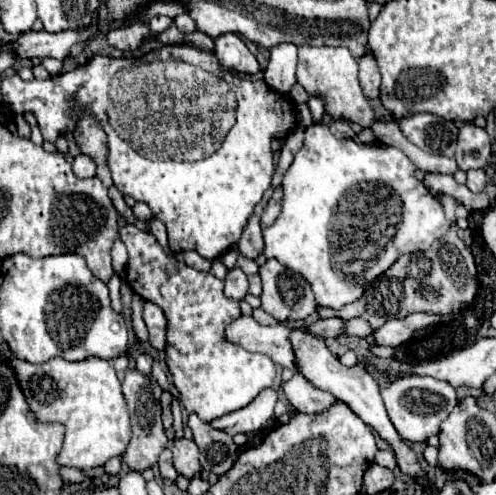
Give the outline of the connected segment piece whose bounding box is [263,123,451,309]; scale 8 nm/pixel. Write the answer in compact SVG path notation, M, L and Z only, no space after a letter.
M313 123L305 129L303 147L295 153L283 177L281 215L271 227L263 229L263 253L303 275L321 307L341 309L359 299L365 285L387 271L397 255L427 251L449 227L451 223L443 213L443 205L415 177L415 165L411 165L403 151L385 143L357 145L353 139L335 139L327 125Z

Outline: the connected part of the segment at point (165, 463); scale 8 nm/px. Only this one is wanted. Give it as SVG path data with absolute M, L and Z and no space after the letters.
M167 447L161 457L159 457L159 469L161 469L161 477L169 477L169 479L177 479L177 471L173 467L173 455L171 455L171 449Z

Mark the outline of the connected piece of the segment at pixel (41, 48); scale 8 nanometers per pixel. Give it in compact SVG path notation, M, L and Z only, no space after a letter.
M89 27L83 31L63 31L63 33L23 33L19 35L19 39L13 41L13 49L19 55L19 59L45 59L45 57L53 57L63 61L71 49L71 45L75 43L83 43L87 41L91 35Z

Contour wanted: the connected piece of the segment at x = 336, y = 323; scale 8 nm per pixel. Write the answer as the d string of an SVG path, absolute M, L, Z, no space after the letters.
M337 317L333 319L319 319L315 321L313 325L305 325L305 327L299 327L301 331L307 331L307 333L313 333L317 337L339 337L343 333L343 321L339 321Z

